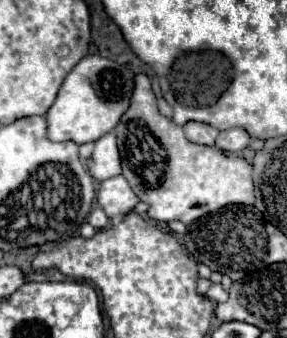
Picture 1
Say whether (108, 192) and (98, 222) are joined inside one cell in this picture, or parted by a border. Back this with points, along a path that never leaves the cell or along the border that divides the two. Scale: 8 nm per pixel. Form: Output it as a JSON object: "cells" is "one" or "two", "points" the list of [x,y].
{"cells":"two","points":[[95,205],[101,206],[101,209],[103,209],[103,211],[107,214],[107,217],[110,217],[111,221]]}

